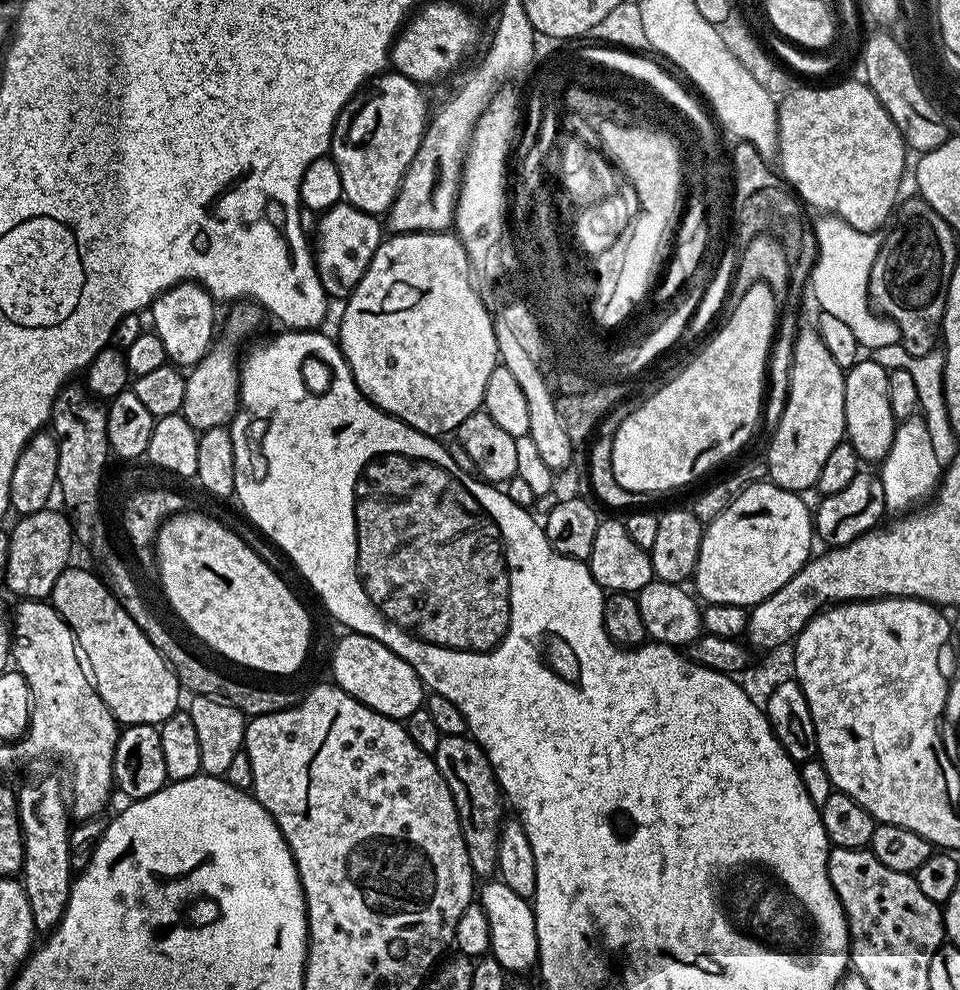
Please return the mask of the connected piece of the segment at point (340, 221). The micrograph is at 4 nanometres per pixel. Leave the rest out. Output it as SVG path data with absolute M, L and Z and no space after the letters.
M347 202L326 209L319 217L314 229L314 263L320 274L322 286L329 297L351 296L378 250L382 239L380 228L382 232L382 224L377 217L358 210Z

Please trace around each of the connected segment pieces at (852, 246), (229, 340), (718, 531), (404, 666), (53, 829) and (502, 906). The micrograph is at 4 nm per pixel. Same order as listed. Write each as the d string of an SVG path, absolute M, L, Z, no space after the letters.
M824 214L815 221L818 254L810 273L810 295L820 304L820 311L834 314L858 338L861 349L892 348L900 344L900 331L893 320L875 311L868 299L870 270L880 249L881 237L854 230L840 216Z
M240 302L228 316L228 321L223 321L224 337L217 339L207 354L190 369L186 376L186 398L182 398L180 412L190 422L190 426L197 433L205 432L211 428L222 428L231 425L233 416L240 406L240 370L241 361L236 360L236 347L247 336L252 336L260 328L260 323L266 320L266 313L255 302Z
M757 482L742 490L738 498L734 498L734 502L730 502L730 506L726 506L726 510L705 527L694 573L695 595L705 605L733 604L748 608L786 586L786 582L802 570L814 552L814 516L804 505L804 499L803 495L779 488L771 482Z
M349 631L344 635L348 636L342 637L332 648L331 679L336 687L378 714L407 721L408 716L421 708L426 700L426 689L420 675L382 642L361 632Z
M44 776L24 789L19 789L19 816L24 840L22 883L30 902L37 933L47 934L57 928L70 898L74 870L70 866L70 808L66 796L60 793L60 784L52 776Z
M499 878L489 879L478 888L478 903L490 922L490 955L504 968L505 973L528 972L537 967L540 951L538 950L538 930L536 913L527 899L520 897Z

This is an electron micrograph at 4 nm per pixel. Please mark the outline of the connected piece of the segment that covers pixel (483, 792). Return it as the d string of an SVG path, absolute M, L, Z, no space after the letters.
M441 736L434 759L458 810L462 838L466 842L466 854L470 858L473 873L480 878L488 878L497 871L498 850L502 817L505 805L496 782L496 775L471 736Z

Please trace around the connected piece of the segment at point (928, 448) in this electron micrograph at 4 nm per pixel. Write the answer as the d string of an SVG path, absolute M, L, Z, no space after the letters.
M917 414L897 423L894 442L890 442L890 450L879 465L878 475L882 482L882 490L886 490L886 509L889 513L896 512L892 514L907 513L909 510L923 505L935 493L942 479L942 466L934 454L930 439L930 429L926 427L923 416Z

